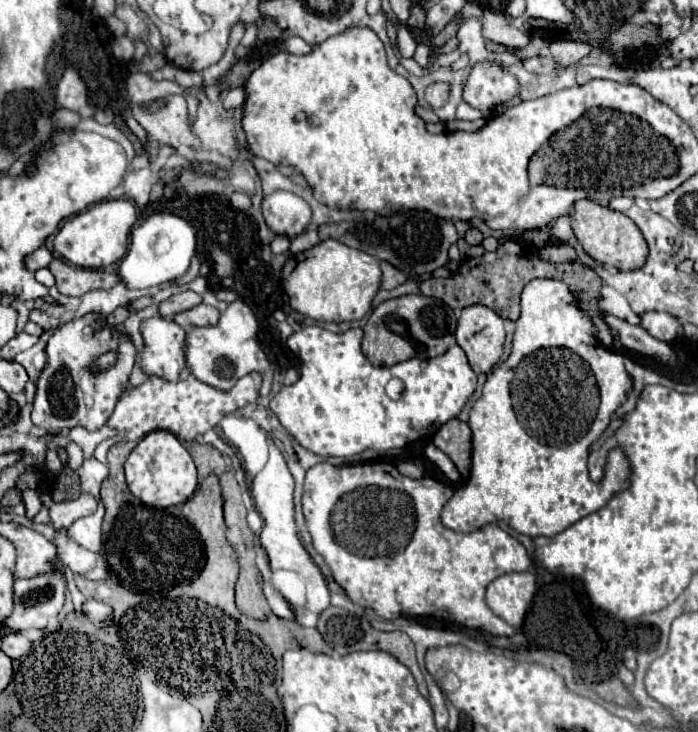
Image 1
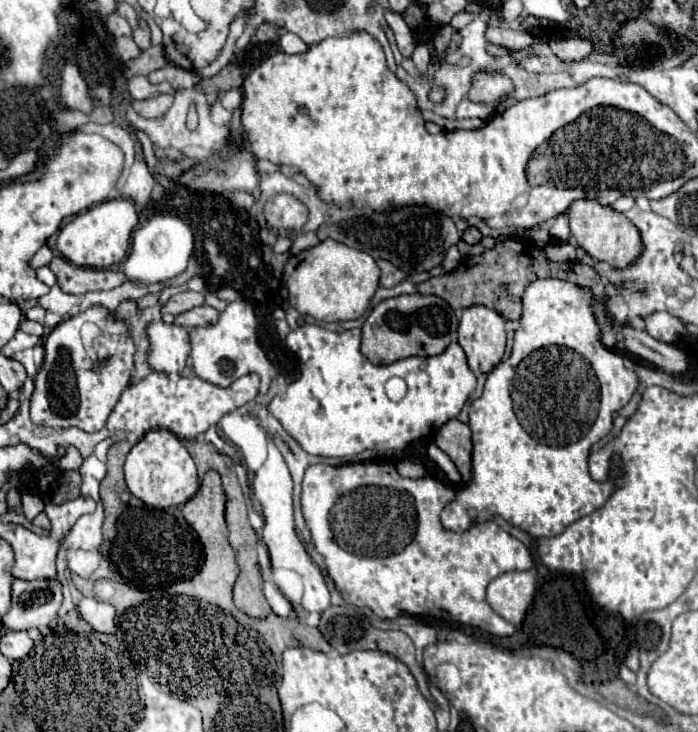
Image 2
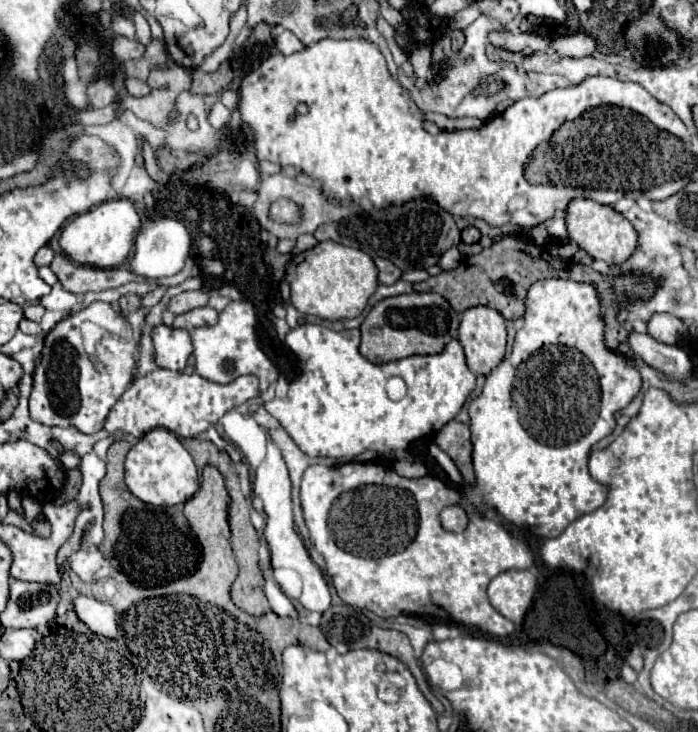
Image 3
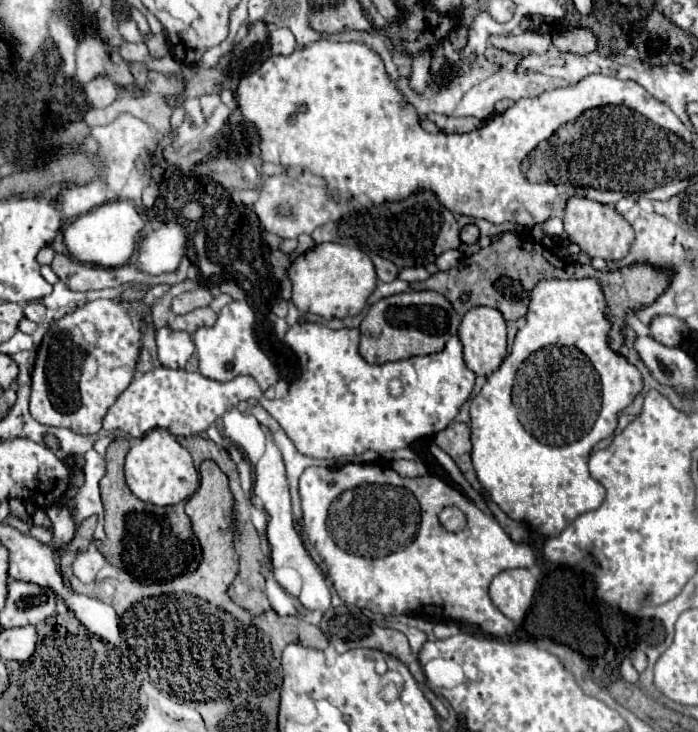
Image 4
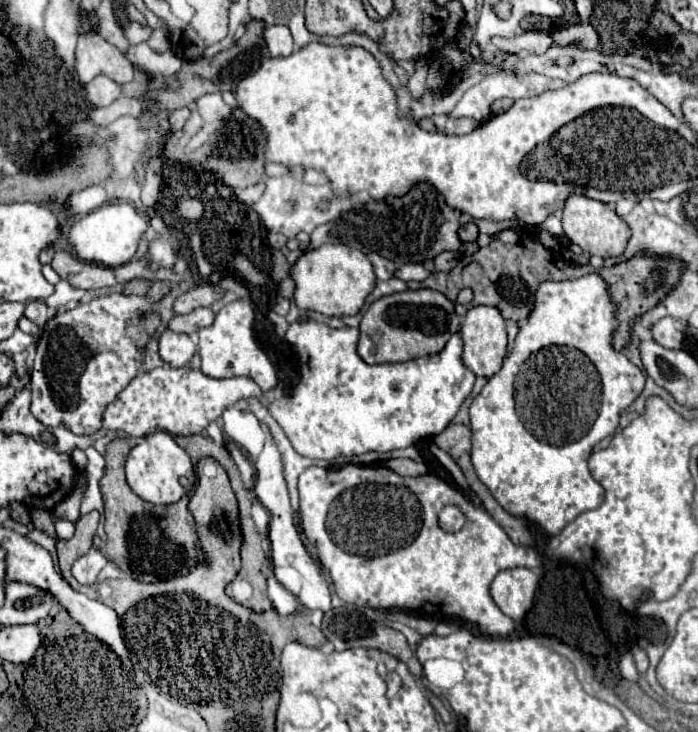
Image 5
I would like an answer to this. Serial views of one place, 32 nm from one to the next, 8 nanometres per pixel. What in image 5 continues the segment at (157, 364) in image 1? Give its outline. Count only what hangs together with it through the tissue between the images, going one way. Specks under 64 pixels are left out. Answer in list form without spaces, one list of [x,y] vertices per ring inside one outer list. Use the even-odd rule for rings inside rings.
[[[166,330],[160,338],[160,356],[166,364],[180,368],[190,362],[190,358],[196,352],[196,344],[188,334],[176,334],[172,330]]]

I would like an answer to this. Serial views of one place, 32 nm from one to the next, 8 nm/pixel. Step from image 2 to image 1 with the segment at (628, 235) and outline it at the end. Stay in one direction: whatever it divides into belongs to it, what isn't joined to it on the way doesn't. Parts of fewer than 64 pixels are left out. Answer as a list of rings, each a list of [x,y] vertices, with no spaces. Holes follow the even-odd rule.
[[[578,200],[570,212],[570,218],[576,240],[594,260],[616,266],[618,270],[632,270],[642,266],[648,248],[642,232],[628,216],[612,208],[604,208],[594,200]]]

